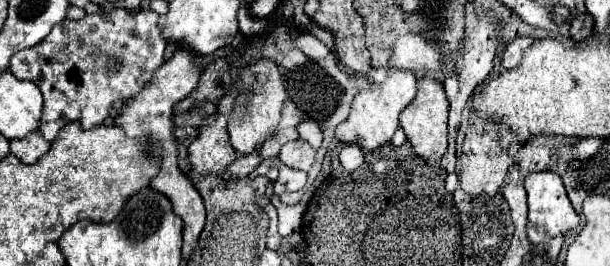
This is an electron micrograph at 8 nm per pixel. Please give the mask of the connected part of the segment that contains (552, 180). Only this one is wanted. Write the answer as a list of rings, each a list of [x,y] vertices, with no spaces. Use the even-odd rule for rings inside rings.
[[[532,172],[526,176],[524,180],[524,188],[528,192],[528,240],[530,244],[544,244],[548,240],[552,240],[558,234],[566,234],[570,230],[576,230],[580,224],[580,216],[574,212],[562,178],[556,172]]]

